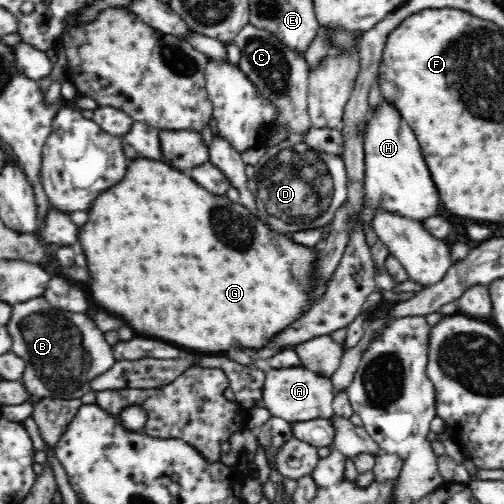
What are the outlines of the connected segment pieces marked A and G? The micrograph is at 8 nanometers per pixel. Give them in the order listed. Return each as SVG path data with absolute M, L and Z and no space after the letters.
M300 365L290 368L273 368L266 372L261 398L272 416L283 418L290 423L297 423L333 417L335 414L332 410L332 400L334 400L335 393L330 377L320 376Z
M138 156L131 160L126 169L124 180L114 188L108 188L106 192L100 192L100 196L92 202L92 208L88 213L88 221L79 228L78 240L80 246L86 254L88 260L88 270L90 270L90 292L94 300L104 306L106 310L124 316L124 320L134 328L144 334L150 334L154 338L162 338L166 342L174 342L178 346L186 346L188 352L198 354L198 350L204 352L216 352L219 355L231 355L234 350L230 348L250 348L255 352L266 346L276 334L280 334L284 328L288 328L292 322L300 320L307 310L319 299L324 292L324 288L315 288L315 270L312 264L316 262L318 253L312 247L304 247L296 241L288 240L286 236L274 232L263 224L259 216L252 215L239 202L232 202L227 197L217 196L208 192L196 184L187 172L178 170L168 163L158 162L144 156Z

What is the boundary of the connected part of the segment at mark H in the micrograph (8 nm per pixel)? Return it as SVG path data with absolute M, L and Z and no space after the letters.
M382 99L372 118L367 120L363 147L365 150L364 210L360 221L371 228L377 211L396 213L418 222L438 216L440 193L432 181L420 143L408 123L404 122L398 109Z

